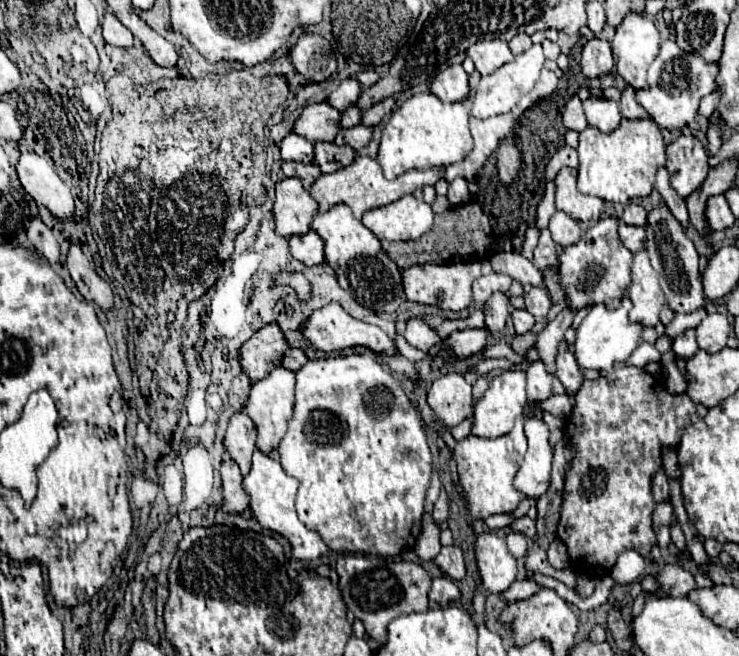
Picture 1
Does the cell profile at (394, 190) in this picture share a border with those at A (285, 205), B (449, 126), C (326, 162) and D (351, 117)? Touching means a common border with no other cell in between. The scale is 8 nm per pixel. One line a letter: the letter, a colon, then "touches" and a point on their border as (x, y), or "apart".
A: touches (314, 199)
B: touches (406, 171)
C: touches (342, 167)
D: apart

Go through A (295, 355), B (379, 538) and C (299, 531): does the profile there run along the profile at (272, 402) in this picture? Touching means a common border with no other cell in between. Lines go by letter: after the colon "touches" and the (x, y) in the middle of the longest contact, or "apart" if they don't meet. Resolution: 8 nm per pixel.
A: touches (287, 368)
B: touches (292, 411)
C: touches (262, 451)

